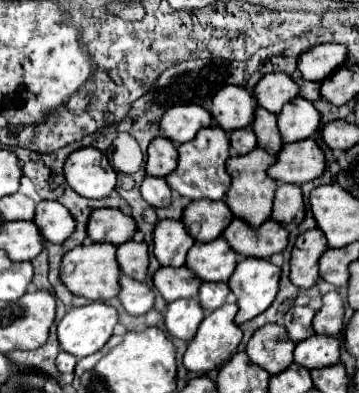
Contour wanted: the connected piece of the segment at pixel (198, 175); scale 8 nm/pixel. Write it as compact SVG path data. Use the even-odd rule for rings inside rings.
M220 125L204 127L196 133L192 141L182 143L178 151L180 151L178 167L166 177L168 185L188 199L214 199L214 201L224 199L232 183L232 177L226 171L226 159L230 157L228 131L220 129Z

